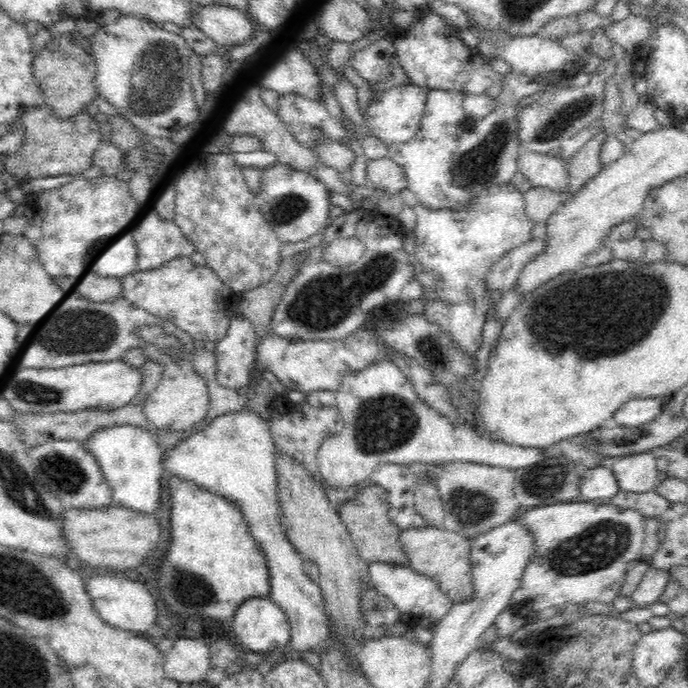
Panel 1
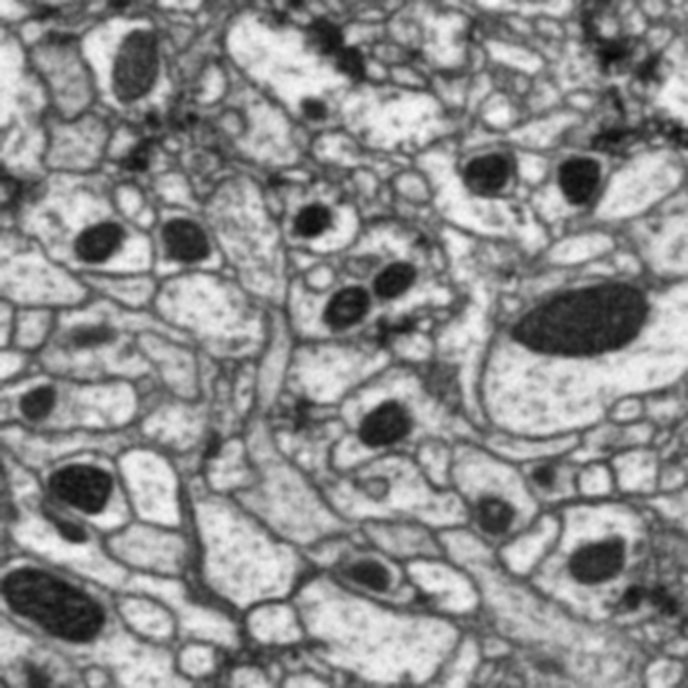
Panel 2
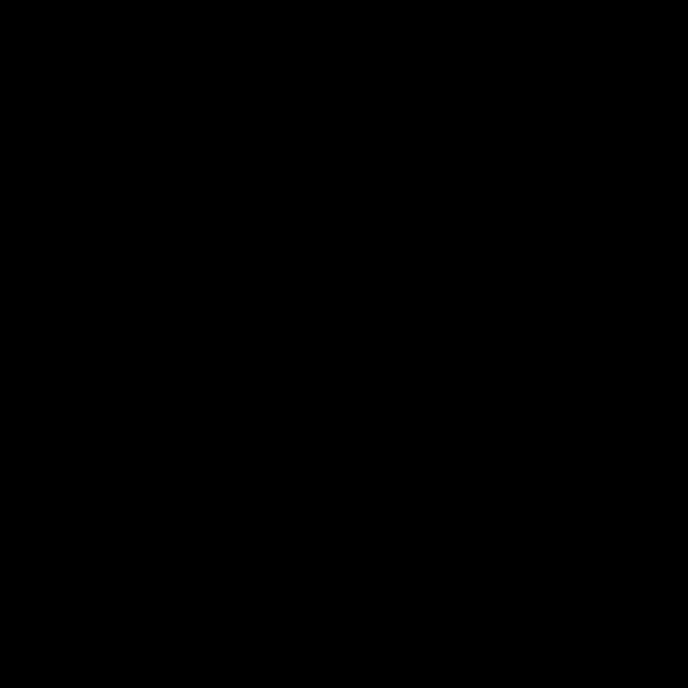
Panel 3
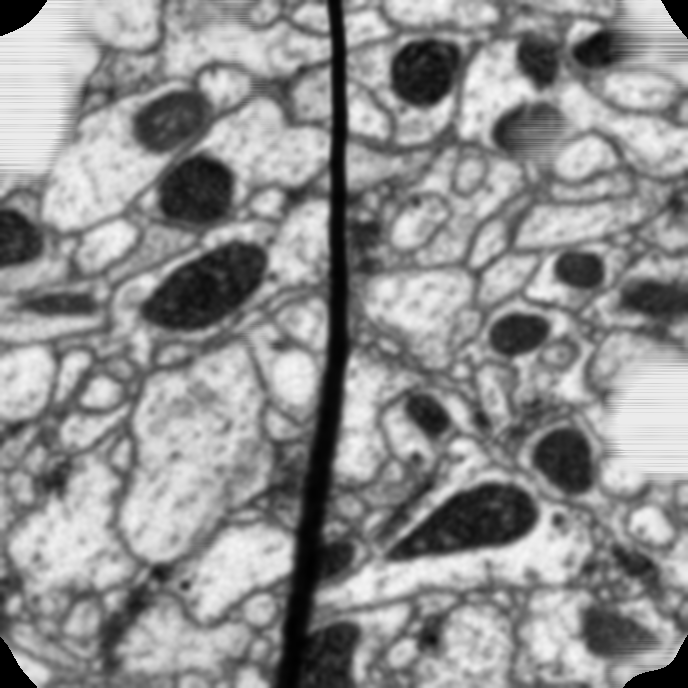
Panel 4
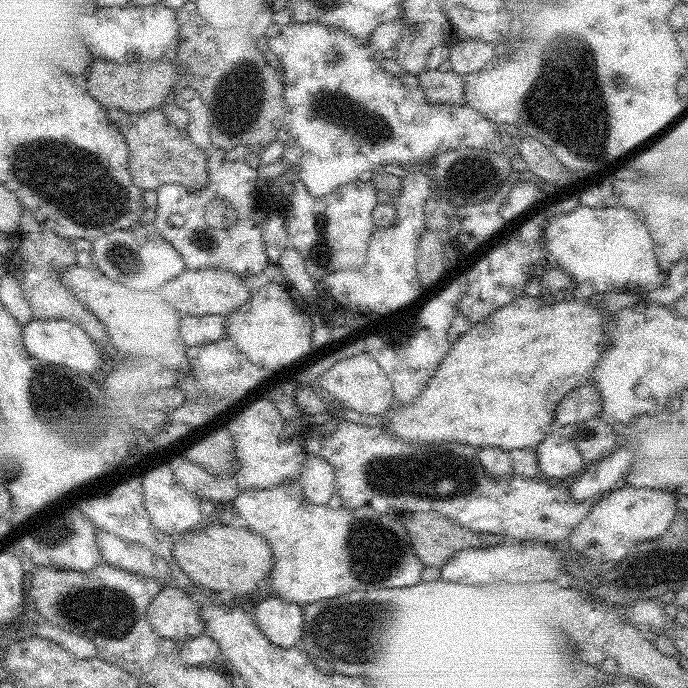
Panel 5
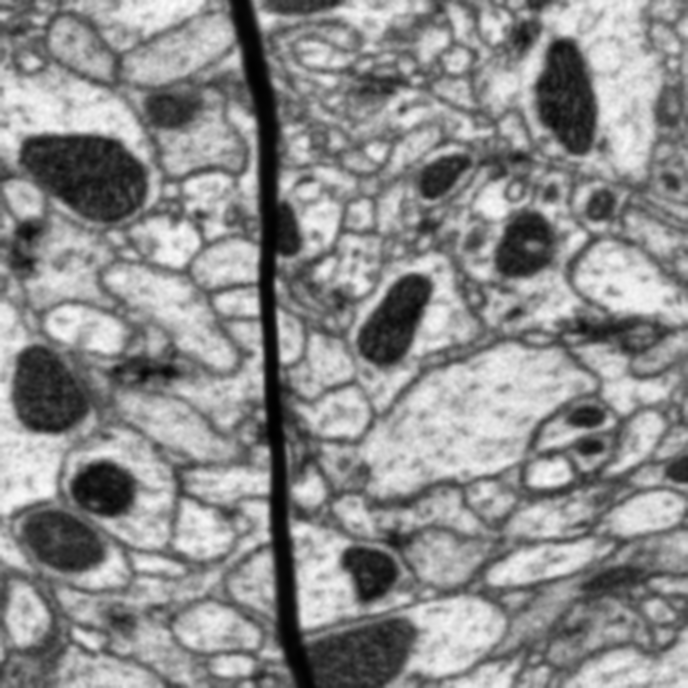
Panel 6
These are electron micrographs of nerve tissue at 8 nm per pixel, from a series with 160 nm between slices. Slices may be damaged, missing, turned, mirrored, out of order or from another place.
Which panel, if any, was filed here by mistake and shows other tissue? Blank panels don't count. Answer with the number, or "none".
none

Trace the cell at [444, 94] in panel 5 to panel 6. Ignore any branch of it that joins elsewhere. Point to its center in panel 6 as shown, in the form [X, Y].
[460, 92]

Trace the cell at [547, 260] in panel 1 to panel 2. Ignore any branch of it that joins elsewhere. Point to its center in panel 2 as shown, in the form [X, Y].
[652, 175]

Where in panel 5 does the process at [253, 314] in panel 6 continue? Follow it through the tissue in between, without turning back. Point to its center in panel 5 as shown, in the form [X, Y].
[197, 330]

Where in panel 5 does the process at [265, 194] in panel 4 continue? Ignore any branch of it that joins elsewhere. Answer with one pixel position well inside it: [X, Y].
[317, 477]

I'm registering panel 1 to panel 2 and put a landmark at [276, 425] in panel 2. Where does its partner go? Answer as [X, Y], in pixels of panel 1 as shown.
[273, 407]

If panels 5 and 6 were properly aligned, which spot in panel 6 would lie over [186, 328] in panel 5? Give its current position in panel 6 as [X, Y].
[192, 307]

